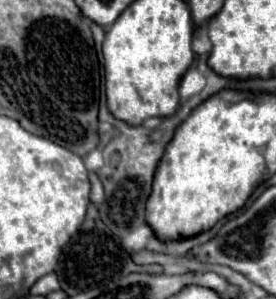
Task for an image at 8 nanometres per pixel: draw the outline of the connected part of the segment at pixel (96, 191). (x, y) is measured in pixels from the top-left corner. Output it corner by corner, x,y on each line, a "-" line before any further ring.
93,171
89,173
89,181
91,181
91,201
95,205
99,205
103,201
103,185
101,185
99,177

